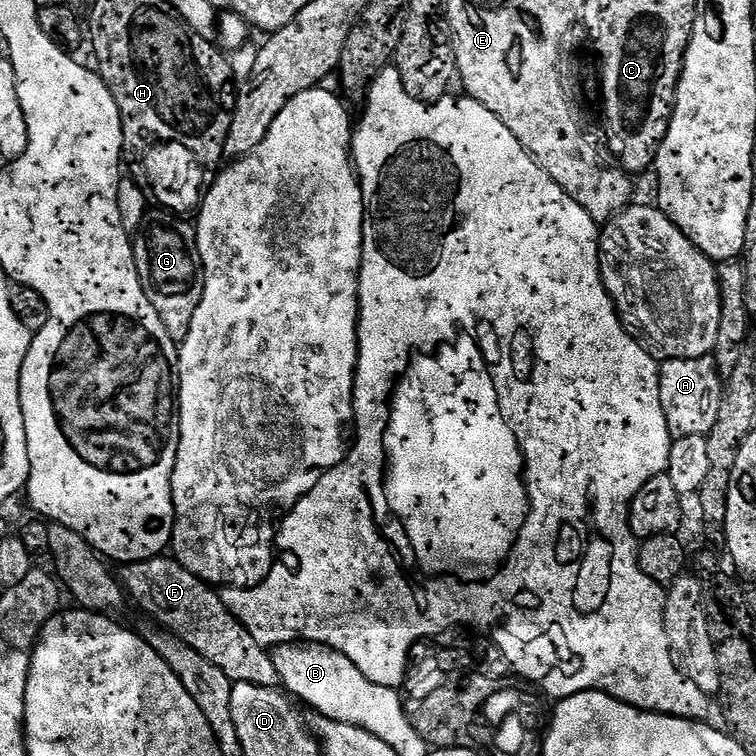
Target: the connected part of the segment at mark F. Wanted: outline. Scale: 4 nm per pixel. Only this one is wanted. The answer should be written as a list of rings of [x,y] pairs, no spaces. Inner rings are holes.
[[[164,554],[127,565],[123,572],[122,584],[131,603],[133,600],[142,611],[153,612],[167,631],[198,650],[202,658],[214,662],[233,684],[257,684],[267,688],[280,684],[271,651],[254,642],[250,630],[230,614],[223,595],[207,580],[199,580],[186,566]]]

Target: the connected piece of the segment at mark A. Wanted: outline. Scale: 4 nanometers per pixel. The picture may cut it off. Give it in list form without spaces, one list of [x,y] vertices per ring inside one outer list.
[[[711,355],[663,361],[660,364],[660,397],[662,412],[666,414],[666,422],[672,437],[675,439],[686,438],[687,435],[707,437],[710,430],[714,430],[714,422],[718,419],[718,406],[722,406],[723,389],[724,380],[720,371],[716,369],[716,361]]]

